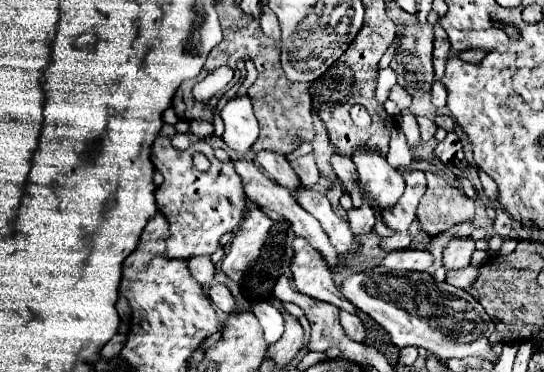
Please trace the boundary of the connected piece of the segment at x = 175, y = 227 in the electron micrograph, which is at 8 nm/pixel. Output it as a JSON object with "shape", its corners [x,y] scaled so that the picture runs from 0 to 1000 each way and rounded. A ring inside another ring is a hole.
{"shape":[[[290,363],[279,390],[279,438],[301,476],[283,524],[290,567],[309,589],[313,626],[305,642],[305,685],[353,696],[364,685],[390,685],[393,675],[408,669],[404,637],[434,616],[452,573],[449,503],[426,438],[401,433],[393,422],[393,401],[375,379],[360,379],[346,401],[331,406],[313,384],[313,368],[301,363]],[[364,406],[386,427],[386,454],[375,465],[353,444],[353,417]]]}

